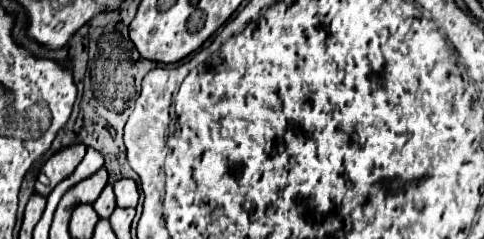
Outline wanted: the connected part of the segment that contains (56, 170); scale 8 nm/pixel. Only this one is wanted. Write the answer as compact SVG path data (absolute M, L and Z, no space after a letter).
M76 143L76 145L70 145L70 147L62 147L60 151L56 151L44 165L42 165L42 173L48 177L48 185L42 185L40 181L36 183L36 193L40 193L42 197L48 197L50 191L62 181L66 179L74 169L76 165L82 161L86 153L86 147L82 143Z

